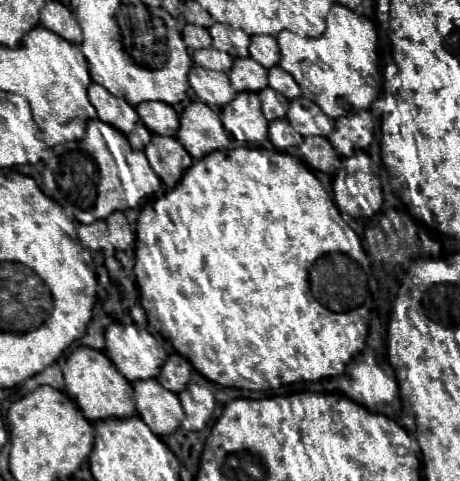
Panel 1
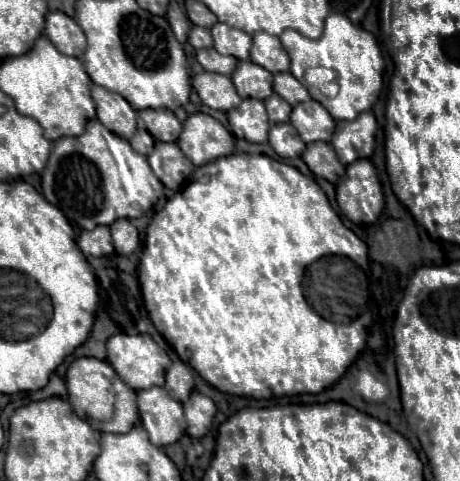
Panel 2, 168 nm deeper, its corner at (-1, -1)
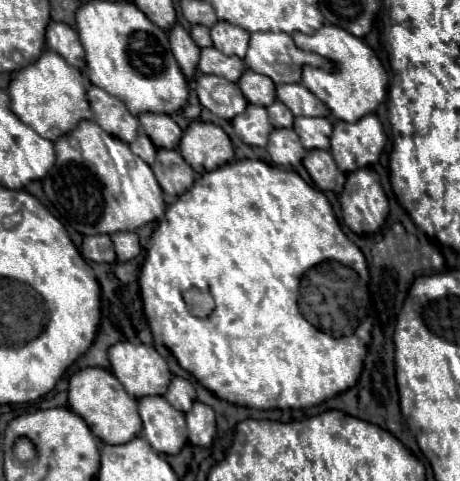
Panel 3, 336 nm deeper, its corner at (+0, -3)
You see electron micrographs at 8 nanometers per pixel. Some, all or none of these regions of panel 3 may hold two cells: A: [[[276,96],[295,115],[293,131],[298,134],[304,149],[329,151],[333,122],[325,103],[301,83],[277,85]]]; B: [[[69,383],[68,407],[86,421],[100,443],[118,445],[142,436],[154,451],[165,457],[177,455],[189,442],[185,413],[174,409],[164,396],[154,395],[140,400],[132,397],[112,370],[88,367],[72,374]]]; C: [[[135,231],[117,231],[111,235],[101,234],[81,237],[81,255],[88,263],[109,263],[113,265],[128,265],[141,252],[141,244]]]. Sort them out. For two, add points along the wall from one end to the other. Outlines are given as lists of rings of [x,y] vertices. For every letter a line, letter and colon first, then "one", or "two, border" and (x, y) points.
A: two, border (295, 116), (325, 116), (330, 119)
B: two, border (138, 400), (137, 409), (142, 424), (141, 435)
C: two, border (109, 235), (114, 249), (116, 264)

